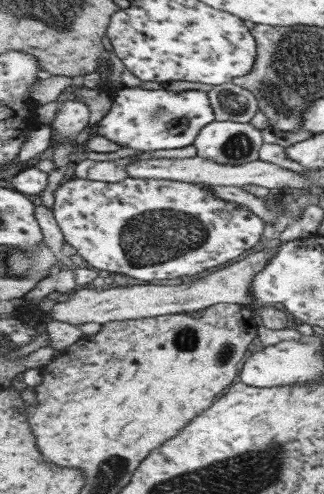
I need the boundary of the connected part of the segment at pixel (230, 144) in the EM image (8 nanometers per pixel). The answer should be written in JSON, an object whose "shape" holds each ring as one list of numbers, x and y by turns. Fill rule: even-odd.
{"shape":[[210,122,192,143,196,157,220,165,243,165,258,160,261,135,249,123]]}

